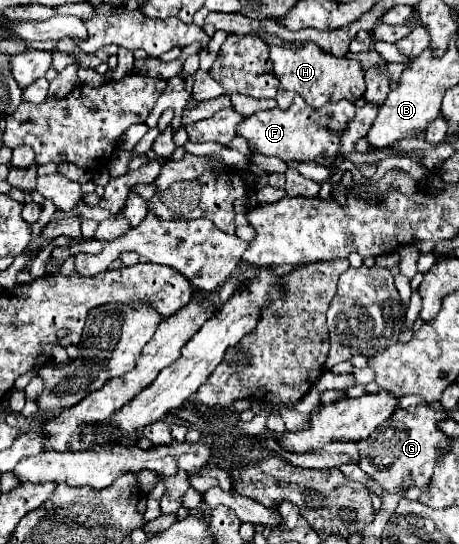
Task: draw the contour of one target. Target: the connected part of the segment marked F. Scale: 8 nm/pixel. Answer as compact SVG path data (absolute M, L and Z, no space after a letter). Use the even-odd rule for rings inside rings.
M296 95L288 109L274 107L246 117L238 125L238 135L248 139L252 151L274 155L284 161L314 161L330 167L338 159L342 133L348 127L354 113L356 113L356 105L348 99L314 109L302 99L302 95Z

